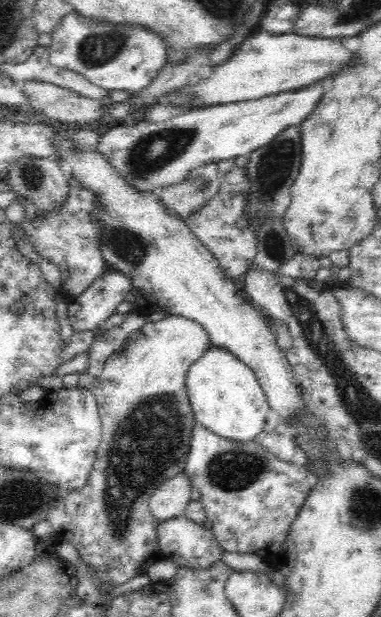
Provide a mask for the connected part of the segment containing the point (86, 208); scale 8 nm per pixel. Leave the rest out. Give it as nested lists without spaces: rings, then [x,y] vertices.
[[[70,181],[69,196],[66,198],[65,204],[61,210],[58,208],[52,208],[45,218],[38,216],[31,223],[24,220],[23,223],[16,227],[22,228],[24,234],[28,235],[32,240],[33,247],[37,249],[37,253],[48,259],[51,263],[54,263],[56,267],[61,271],[61,288],[68,301],[74,301],[77,297],[80,297],[92,283],[96,277],[100,277],[104,273],[104,258],[102,252],[100,252],[100,229],[94,224],[92,220],[92,211],[98,207],[98,197],[94,196],[90,190],[86,190],[78,184],[78,182]]]

